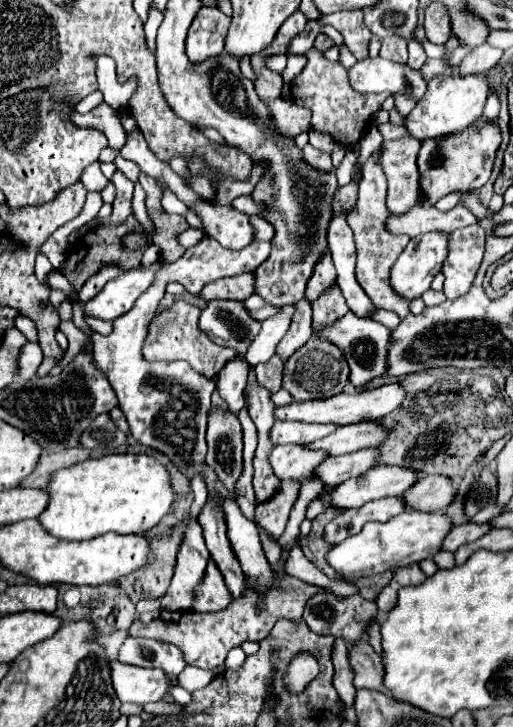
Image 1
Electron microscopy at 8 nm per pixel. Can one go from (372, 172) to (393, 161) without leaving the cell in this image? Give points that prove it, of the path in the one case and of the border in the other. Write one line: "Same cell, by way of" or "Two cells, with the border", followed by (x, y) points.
Two cells, with the border (381, 149), (379, 160), (382, 161), (383, 172), (385, 173), (387, 179), (388, 190), (386, 206), (389, 216)

